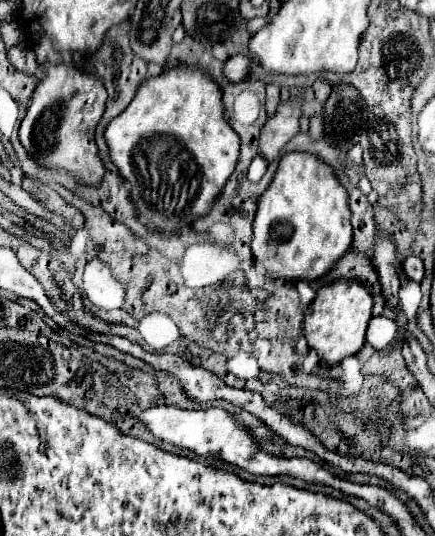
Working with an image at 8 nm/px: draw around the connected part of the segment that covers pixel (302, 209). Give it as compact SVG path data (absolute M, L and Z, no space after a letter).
M310 153L284 155L272 183L260 195L258 201L254 235L252 235L254 259L266 269L266 273L272 279L282 279L292 283L316 281L336 265L336 259L340 259L350 249L350 243L352 243L352 225L350 225L348 193L336 179L334 169Z

